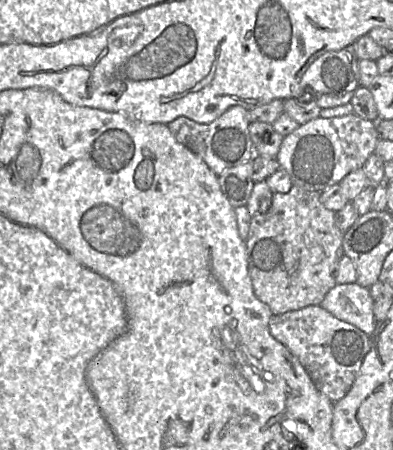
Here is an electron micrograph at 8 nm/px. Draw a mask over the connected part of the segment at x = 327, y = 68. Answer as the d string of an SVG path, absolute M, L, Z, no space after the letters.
M348 45L318 57L305 71L299 84L292 92L292 97L298 99L304 95L311 95L321 109L331 108L350 102L359 86L359 59L354 45Z

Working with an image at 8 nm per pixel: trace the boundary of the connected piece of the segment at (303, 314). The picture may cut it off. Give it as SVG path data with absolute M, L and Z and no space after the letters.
M320 305L272 315L269 329L271 335L297 357L316 388L331 402L338 402L346 396L371 347L370 336L336 318Z

